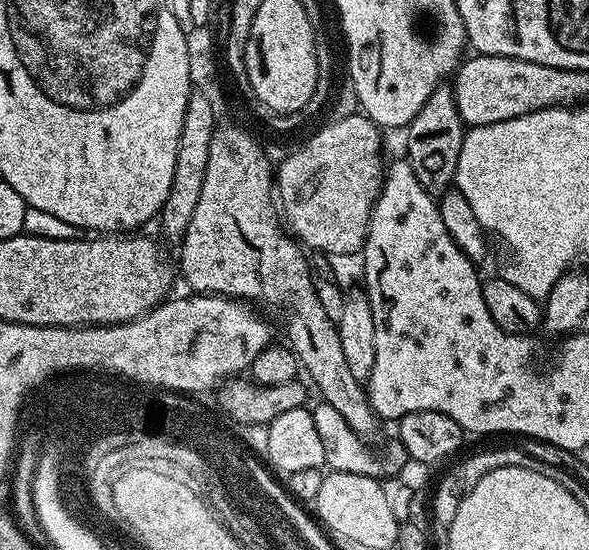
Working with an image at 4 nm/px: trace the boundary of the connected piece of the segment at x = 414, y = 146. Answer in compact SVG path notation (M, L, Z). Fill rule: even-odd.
M447 83L437 86L433 95L425 99L425 107L421 107L421 111L417 111L417 115L405 126L405 160L413 167L413 175L417 175L421 187L429 196L438 199L455 185L457 159L461 155L464 132L465 126L455 102L455 90Z

